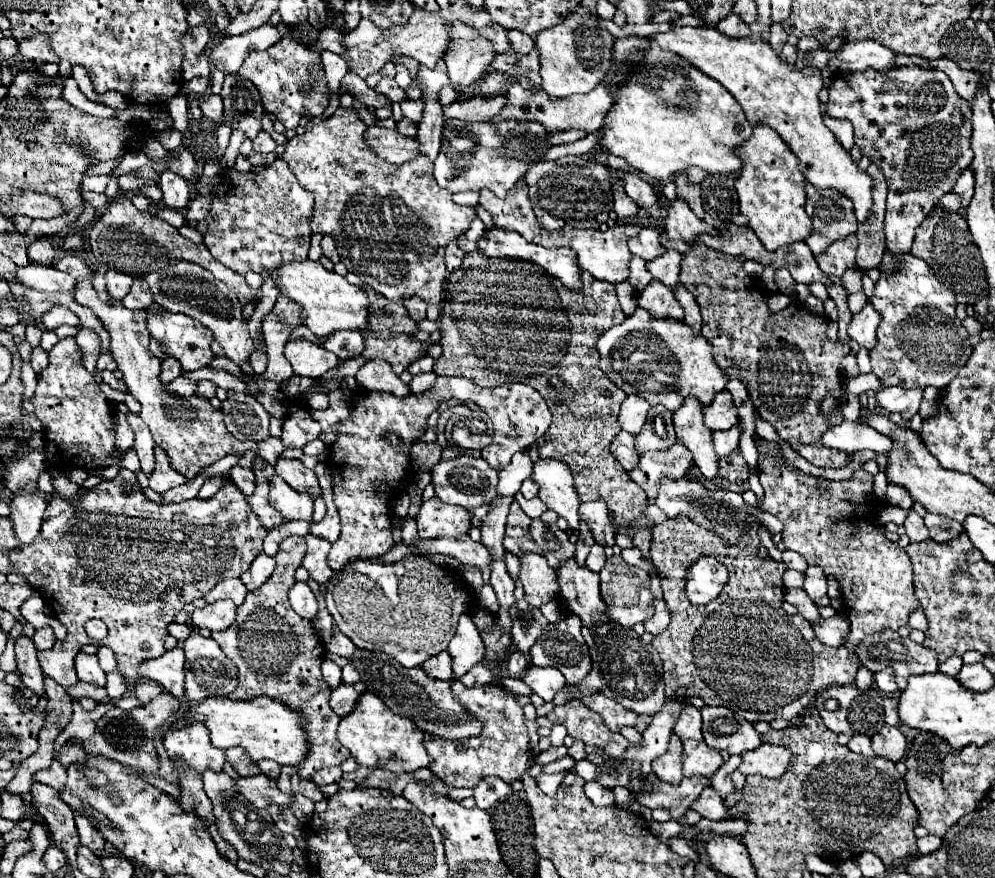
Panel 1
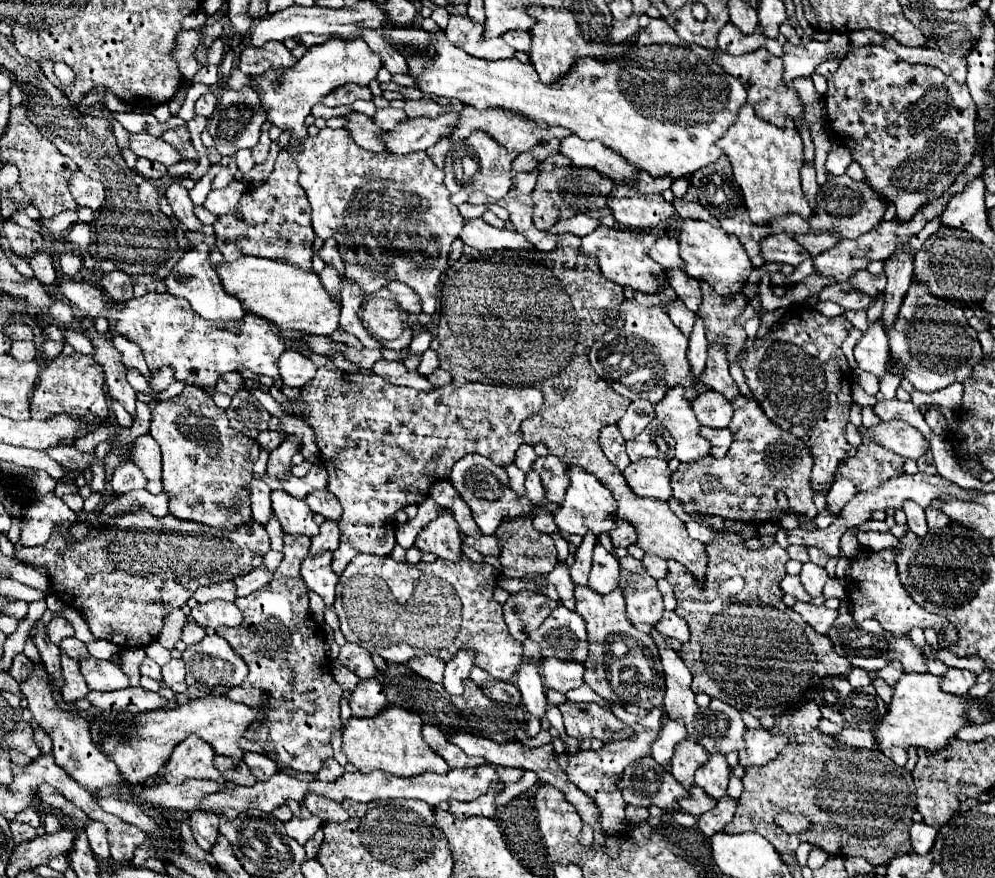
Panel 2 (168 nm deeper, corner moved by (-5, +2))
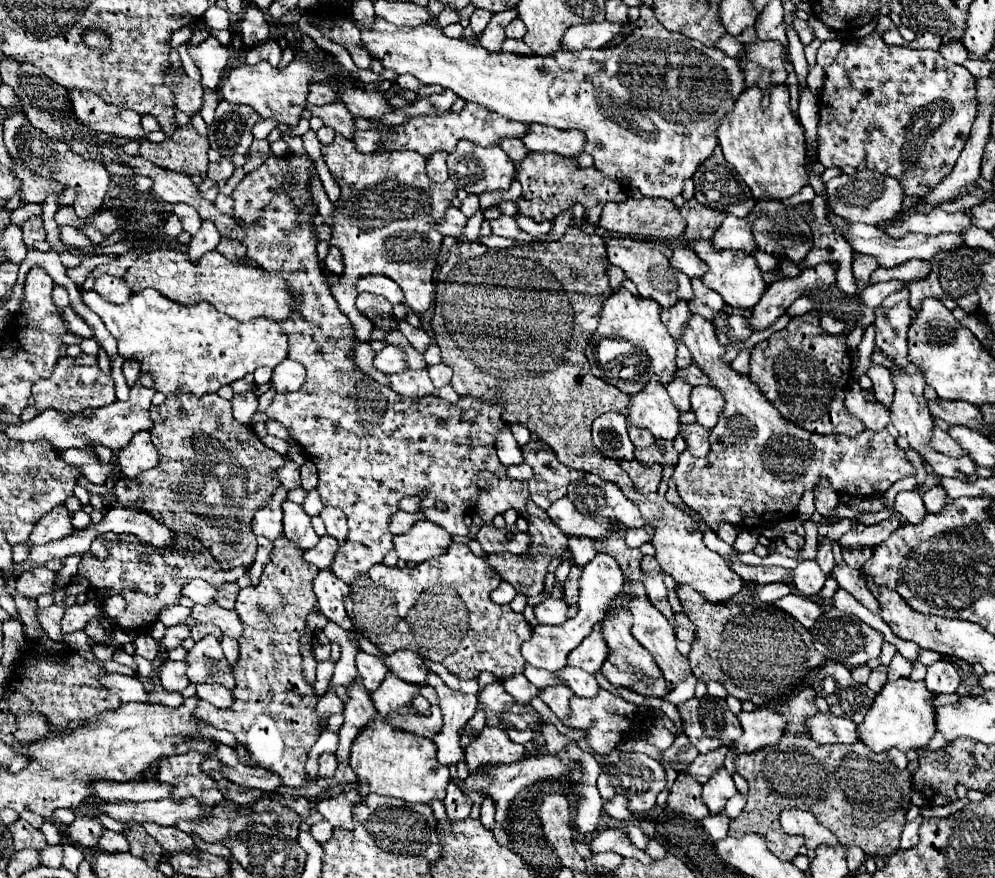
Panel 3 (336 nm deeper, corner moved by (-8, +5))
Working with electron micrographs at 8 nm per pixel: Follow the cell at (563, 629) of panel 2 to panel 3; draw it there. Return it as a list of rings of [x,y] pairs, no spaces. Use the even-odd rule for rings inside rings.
[[[546,598],[534,608],[534,614],[540,624],[562,624],[566,622],[568,606],[560,598]]]

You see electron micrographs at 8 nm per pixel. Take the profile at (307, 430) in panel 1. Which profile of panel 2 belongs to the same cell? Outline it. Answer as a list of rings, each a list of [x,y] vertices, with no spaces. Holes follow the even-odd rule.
[[[287,435],[285,441],[283,441],[275,451],[271,451],[269,461],[267,461],[267,473],[269,473],[271,477],[281,479],[285,473],[291,471],[291,457],[293,457],[299,449],[301,449],[299,437]]]

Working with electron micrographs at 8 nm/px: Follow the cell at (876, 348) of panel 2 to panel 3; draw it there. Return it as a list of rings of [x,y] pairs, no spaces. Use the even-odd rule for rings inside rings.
[[[872,364],[868,370],[868,378],[874,382],[874,398],[876,402],[884,404],[884,408],[892,406],[894,400],[894,388],[892,388],[892,376],[886,368]]]

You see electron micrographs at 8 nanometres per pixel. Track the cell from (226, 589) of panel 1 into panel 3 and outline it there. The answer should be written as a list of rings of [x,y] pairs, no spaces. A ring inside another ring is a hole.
[[[192,580],[192,582],[184,584],[182,596],[188,596],[194,604],[208,604],[212,600],[212,596],[216,596],[216,590],[218,588],[210,586],[204,580]]]

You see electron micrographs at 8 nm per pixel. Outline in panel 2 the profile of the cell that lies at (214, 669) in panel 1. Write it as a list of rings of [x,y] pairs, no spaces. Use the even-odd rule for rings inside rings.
[[[205,635],[199,643],[189,645],[183,651],[183,661],[187,667],[187,679],[185,679],[187,685],[197,687],[207,695],[227,695],[229,689],[241,685],[249,673],[245,661],[241,661],[241,657],[237,657],[233,647],[229,647],[229,643],[219,635]]]

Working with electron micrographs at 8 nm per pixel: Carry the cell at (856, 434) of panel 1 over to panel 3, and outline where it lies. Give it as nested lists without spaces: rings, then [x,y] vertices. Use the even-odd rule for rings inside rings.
[[[934,428],[934,432],[932,432],[932,448],[934,450],[938,450],[938,452],[942,452],[942,454],[950,454],[950,456],[954,456],[954,458],[960,458],[960,456],[966,456],[968,452],[964,452],[962,448],[960,448],[960,444],[956,444],[944,430],[940,430],[940,428]]]

